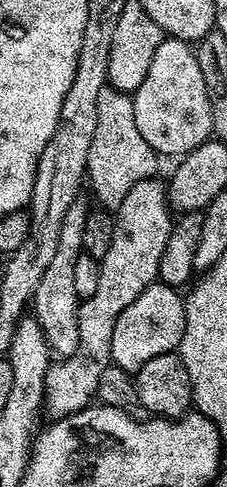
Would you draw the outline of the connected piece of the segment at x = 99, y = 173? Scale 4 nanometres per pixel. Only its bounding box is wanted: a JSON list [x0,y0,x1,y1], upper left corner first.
[87,86,159,210]

